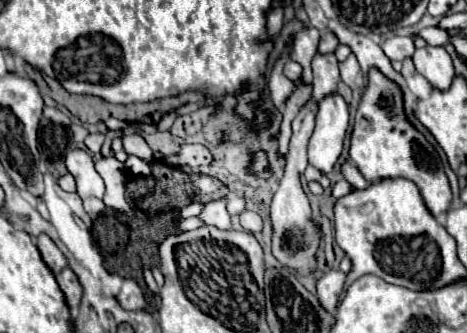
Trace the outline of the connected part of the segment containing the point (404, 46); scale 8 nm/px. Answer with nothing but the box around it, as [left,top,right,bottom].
[382,37,414,61]

